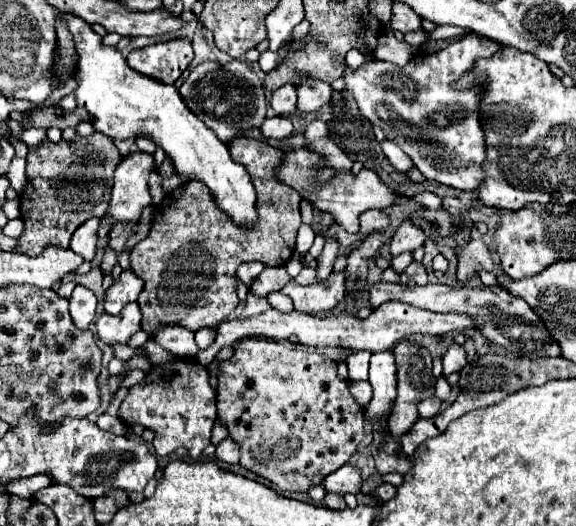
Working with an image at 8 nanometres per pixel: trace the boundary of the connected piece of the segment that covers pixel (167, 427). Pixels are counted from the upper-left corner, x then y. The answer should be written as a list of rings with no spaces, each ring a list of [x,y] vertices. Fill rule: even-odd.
[[[179,358],[175,364],[157,366],[149,384],[133,386],[129,390],[127,398],[119,406],[119,418],[129,426],[137,422],[151,428],[155,432],[153,448],[159,456],[167,456],[183,446],[189,450],[191,458],[197,458],[211,444],[211,430],[217,418],[215,390],[209,384],[207,368],[189,358]]]

